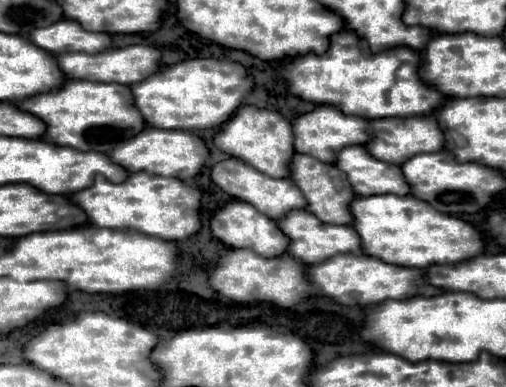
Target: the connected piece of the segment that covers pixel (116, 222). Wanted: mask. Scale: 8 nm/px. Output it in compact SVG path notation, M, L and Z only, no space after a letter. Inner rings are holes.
M135 172L129 176L129 180L121 184L111 184L105 182L105 178L99 178L91 188L81 190L71 198L87 212L89 224L93 226L109 226L115 230L141 230L157 238L185 240L201 230L201 196L201 188L187 186L179 178Z

